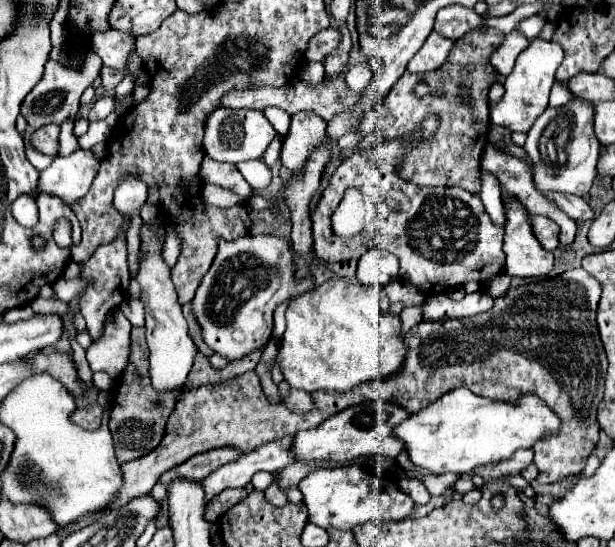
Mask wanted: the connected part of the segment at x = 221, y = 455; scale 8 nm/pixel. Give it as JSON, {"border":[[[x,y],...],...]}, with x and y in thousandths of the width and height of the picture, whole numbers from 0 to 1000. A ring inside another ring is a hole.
{"border":[[[351,819],[345,826],[328,826],[312,834],[309,841],[302,841],[299,848],[286,852],[283,859],[273,859],[260,870],[257,881],[263,881],[270,892],[280,878],[286,874],[299,874],[299,878],[325,878],[332,870],[338,870],[341,863],[348,863],[351,856],[384,841],[390,834],[390,826],[384,819]]]}

